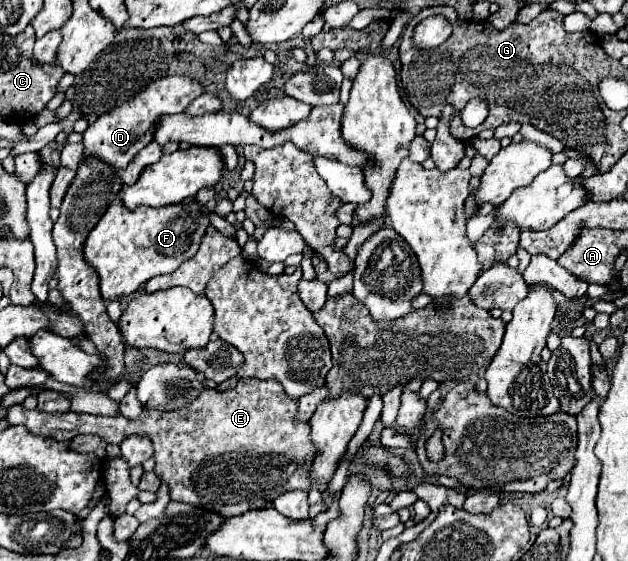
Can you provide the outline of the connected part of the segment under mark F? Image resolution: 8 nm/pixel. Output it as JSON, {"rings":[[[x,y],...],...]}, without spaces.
{"rings":[[[196,199],[160,209],[138,207],[134,211],[128,211],[122,201],[114,201],[90,231],[84,245],[84,257],[100,275],[102,297],[112,301],[138,291],[152,277],[172,273],[184,261],[192,259],[210,225],[210,217]]]}

